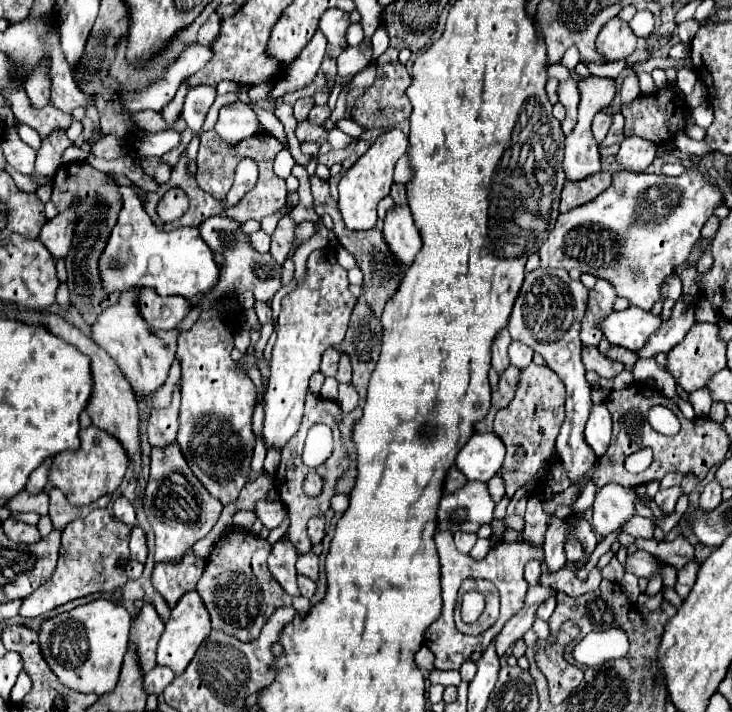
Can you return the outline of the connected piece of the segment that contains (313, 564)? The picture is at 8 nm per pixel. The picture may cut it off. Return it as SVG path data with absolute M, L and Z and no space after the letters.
M309 550L309 552L301 552L299 558L297 558L297 572L311 578L311 580L317 580L317 574L319 574L319 558Z

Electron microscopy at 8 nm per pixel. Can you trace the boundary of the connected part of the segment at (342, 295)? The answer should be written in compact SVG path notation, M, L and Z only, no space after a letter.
M327 246L311 252L307 258L305 284L283 298L281 314L277 318L277 342L273 346L273 358L269 364L271 378L265 394L263 440L267 448L283 448L285 442L297 432L303 416L303 400L309 388L309 378L319 370L321 354L329 346L343 342L355 304L357 298L349 290L347 270L337 262L335 250Z

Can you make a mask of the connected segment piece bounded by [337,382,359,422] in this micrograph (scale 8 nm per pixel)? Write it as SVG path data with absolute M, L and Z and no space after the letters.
M347 382L347 384L339 384L339 398L337 398L337 402L341 404L343 414L337 418L337 422L339 422L347 412L351 412L351 410L357 406L357 400L359 400L357 388L353 388L351 382Z

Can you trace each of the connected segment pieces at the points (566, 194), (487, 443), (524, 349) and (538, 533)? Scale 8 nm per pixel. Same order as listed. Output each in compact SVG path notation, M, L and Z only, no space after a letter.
M597 172L583 180L565 180L565 188L561 194L561 212L567 212L571 208L577 208L581 204L591 202L597 198L607 186L611 184L611 174Z
M475 432L475 436L459 452L455 464L467 476L467 480L487 482L499 472L503 458L505 444L495 432Z
M511 342L509 346L509 360L513 366L517 366L519 370L527 368L531 362L533 362L533 350L527 346L527 344L521 344L521 342Z
M527 502L527 512L523 518L525 518L523 538L533 544L543 544L545 528L547 528L547 512L543 510L543 504L541 502Z

